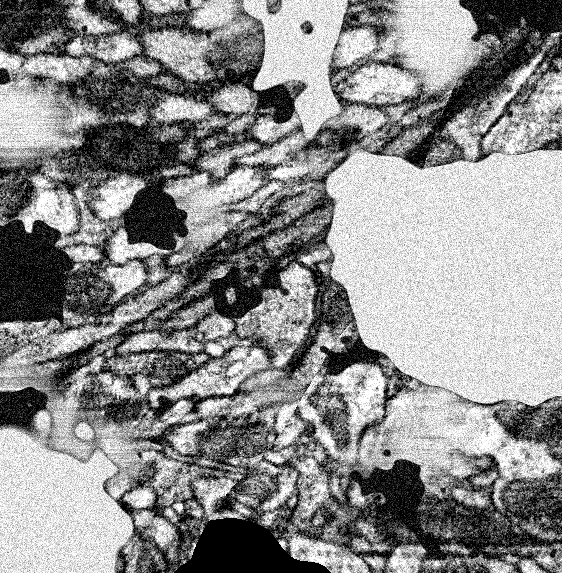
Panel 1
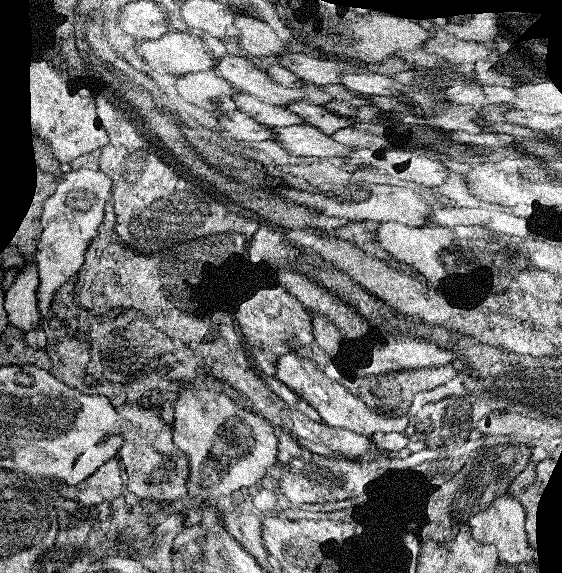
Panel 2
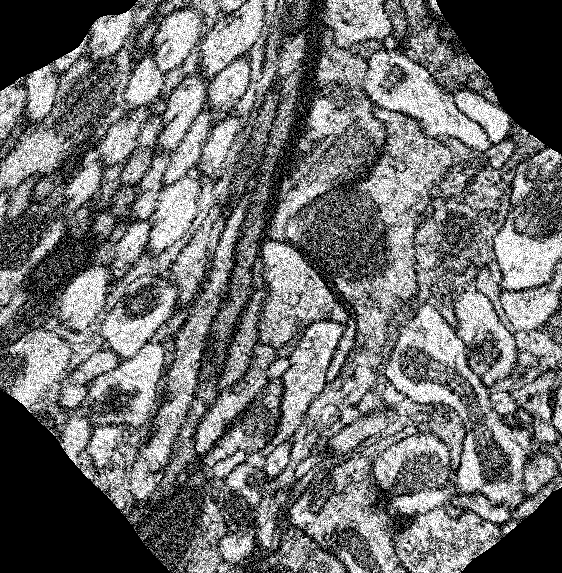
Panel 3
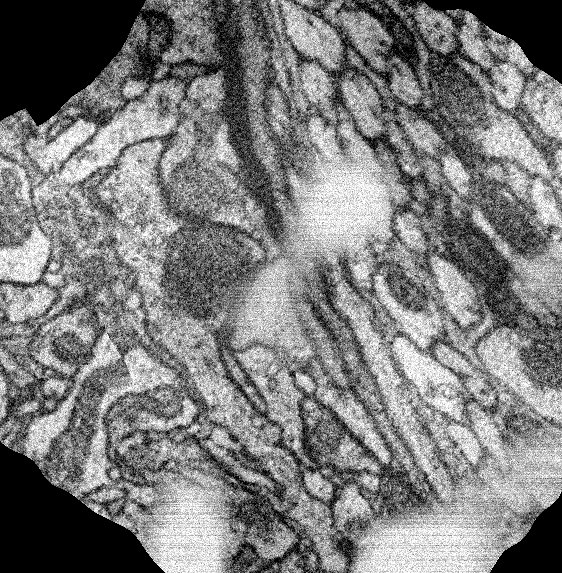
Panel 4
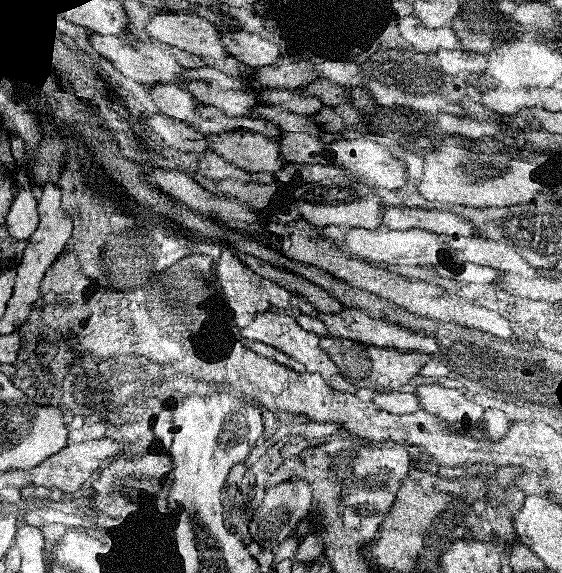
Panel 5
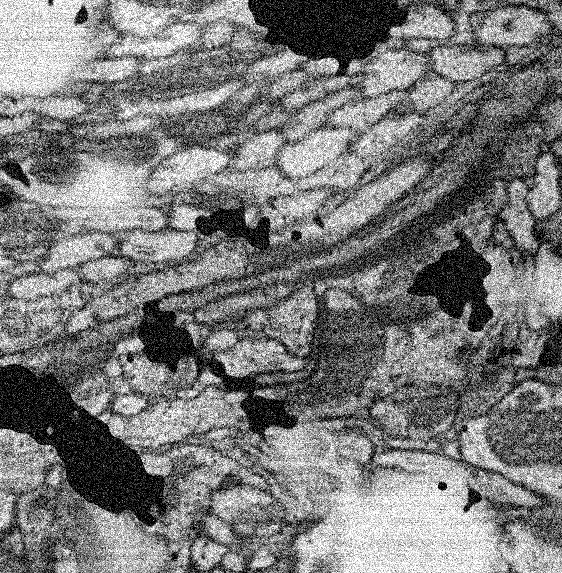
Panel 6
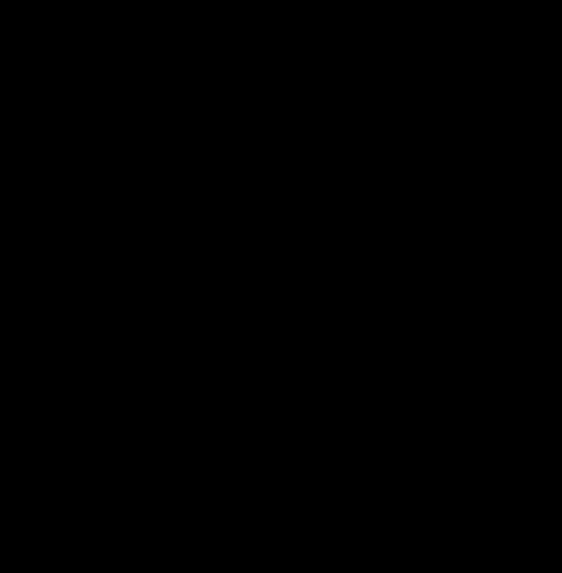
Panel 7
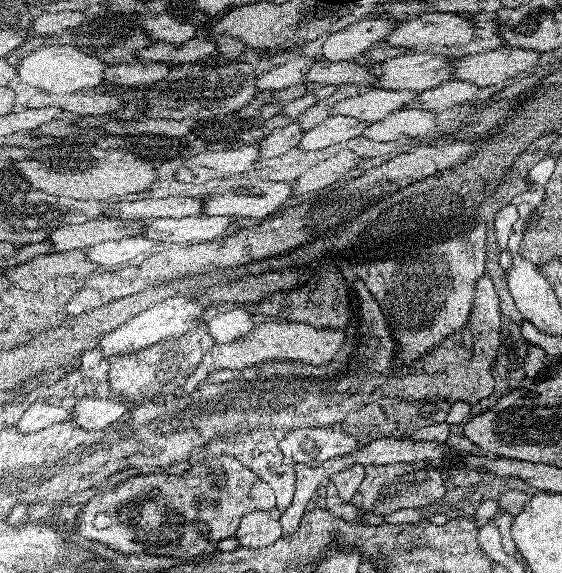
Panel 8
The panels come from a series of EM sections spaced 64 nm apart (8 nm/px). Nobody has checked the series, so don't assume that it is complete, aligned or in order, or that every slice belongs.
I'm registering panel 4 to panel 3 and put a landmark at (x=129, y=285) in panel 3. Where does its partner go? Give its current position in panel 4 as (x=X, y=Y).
(x=422, y=284)

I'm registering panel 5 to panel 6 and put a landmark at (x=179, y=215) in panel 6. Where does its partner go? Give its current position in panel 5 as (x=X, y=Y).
(x=357, y=210)

